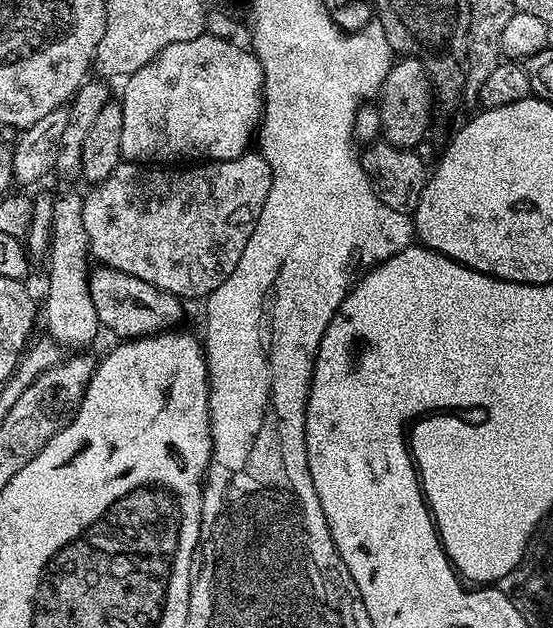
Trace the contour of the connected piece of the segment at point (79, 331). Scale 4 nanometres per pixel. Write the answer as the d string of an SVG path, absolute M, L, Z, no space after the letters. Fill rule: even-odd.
M57 196L53 203L53 227L51 245L48 249L46 266L48 265L48 294L44 297L44 309L42 305L42 321L48 324L47 336L51 337L57 345L65 350L80 351L96 337L96 332L101 332L102 326L98 319L98 311L94 311L94 303L90 299L90 287L88 286L88 265L90 250L88 248L88 236L86 227L82 223L82 207L84 206L83 196L61 197Z

